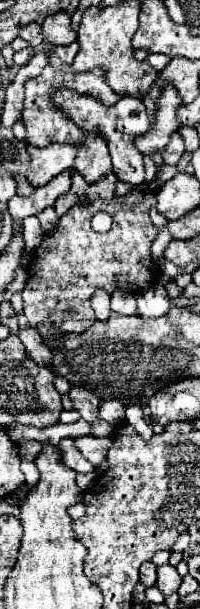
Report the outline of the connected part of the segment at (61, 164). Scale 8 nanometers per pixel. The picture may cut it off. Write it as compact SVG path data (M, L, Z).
M54 142L46 148L36 148L36 146L28 146L28 152L32 156L32 164L26 172L28 182L34 186L42 186L48 184L54 176L58 176L60 172L64 172L66 168L74 166L74 158L80 152L80 144L60 144Z

